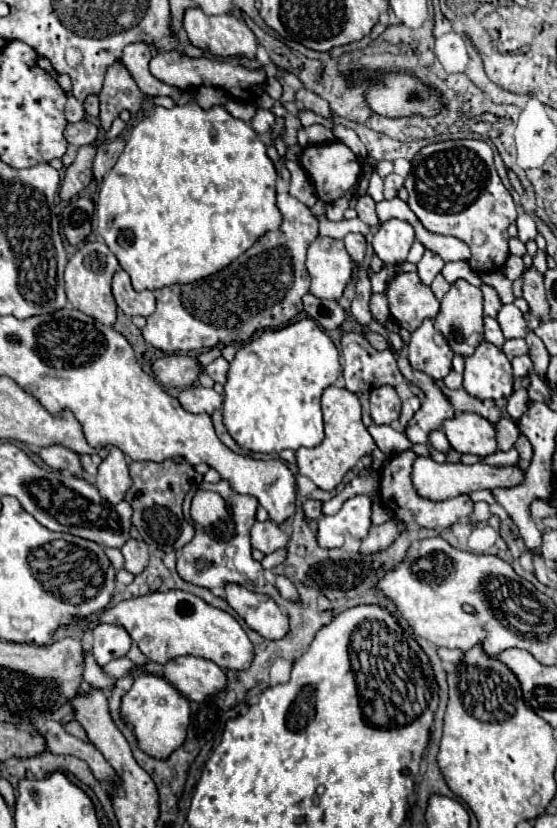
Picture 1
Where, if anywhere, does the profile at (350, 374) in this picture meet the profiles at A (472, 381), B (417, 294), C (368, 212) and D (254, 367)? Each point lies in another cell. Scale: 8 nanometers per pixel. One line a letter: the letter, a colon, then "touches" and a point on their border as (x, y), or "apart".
A: apart
B: apart
C: apart
D: touches (340, 364)

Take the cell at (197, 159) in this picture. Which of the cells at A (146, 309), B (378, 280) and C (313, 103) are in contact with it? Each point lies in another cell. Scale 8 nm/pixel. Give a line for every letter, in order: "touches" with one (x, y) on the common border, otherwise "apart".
A: touches (132, 284)
B: apart
C: apart

